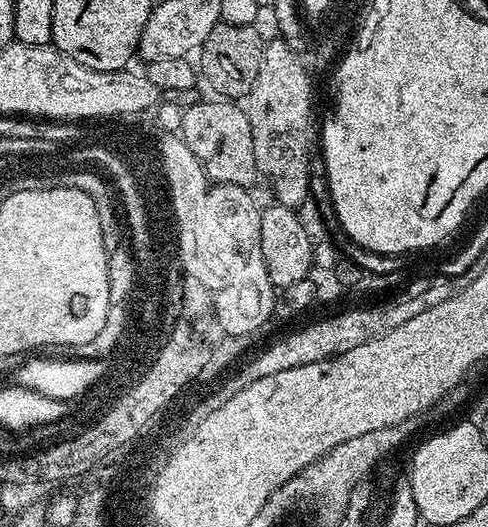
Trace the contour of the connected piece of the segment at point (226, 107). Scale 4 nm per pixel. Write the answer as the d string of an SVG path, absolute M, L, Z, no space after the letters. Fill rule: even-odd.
M205 99L189 107L191 113L183 110L179 135L214 184L250 188L250 184L258 178L258 169L253 156L253 137L246 110L227 99L211 100L215 101ZM209 121L223 121L223 125L219 123L219 127L209 127Z

